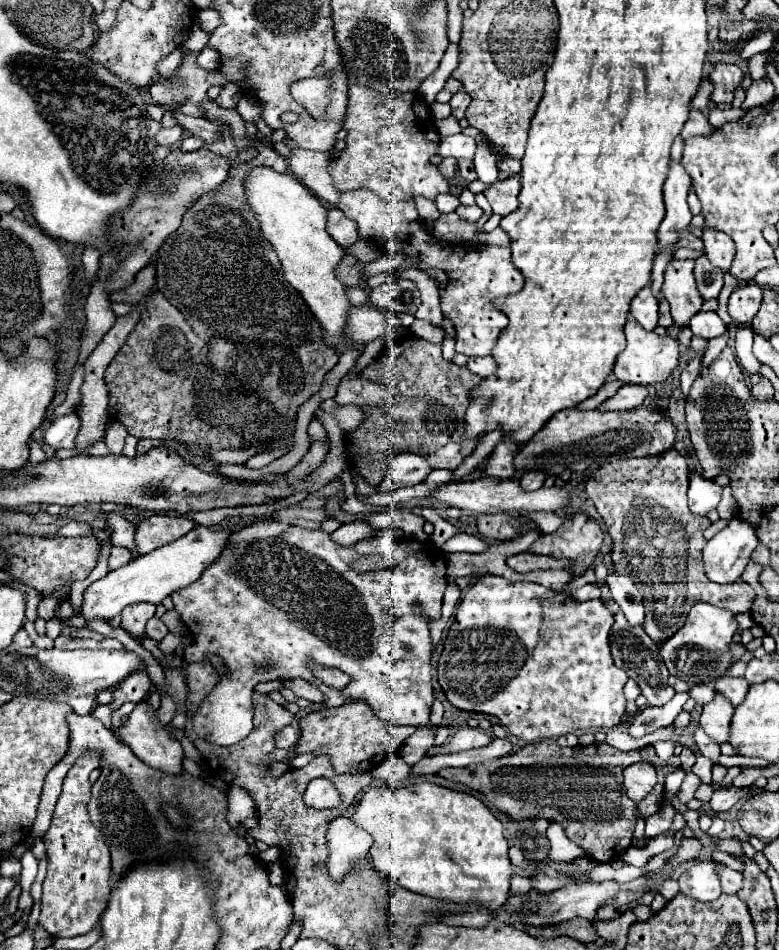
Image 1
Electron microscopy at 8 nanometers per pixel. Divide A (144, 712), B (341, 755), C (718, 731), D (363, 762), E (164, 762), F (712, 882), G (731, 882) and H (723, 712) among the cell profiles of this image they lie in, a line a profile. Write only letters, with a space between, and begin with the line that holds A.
A E
B D
C H
F
G

